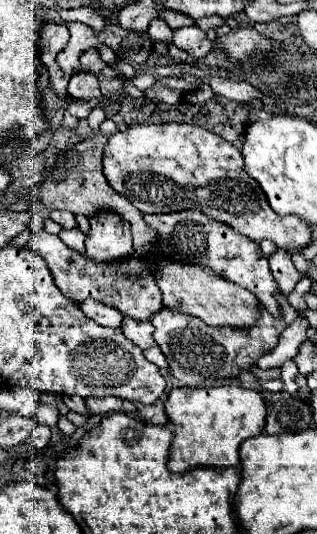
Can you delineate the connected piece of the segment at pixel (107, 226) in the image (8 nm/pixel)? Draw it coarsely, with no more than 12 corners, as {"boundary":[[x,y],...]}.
{"boundary":[[112,210],[90,216],[88,258],[122,260],[134,248]]}

